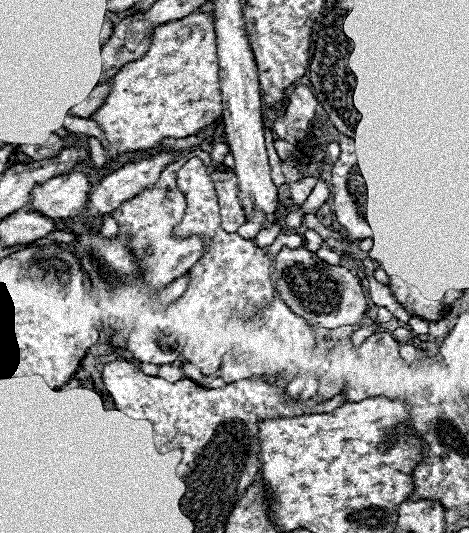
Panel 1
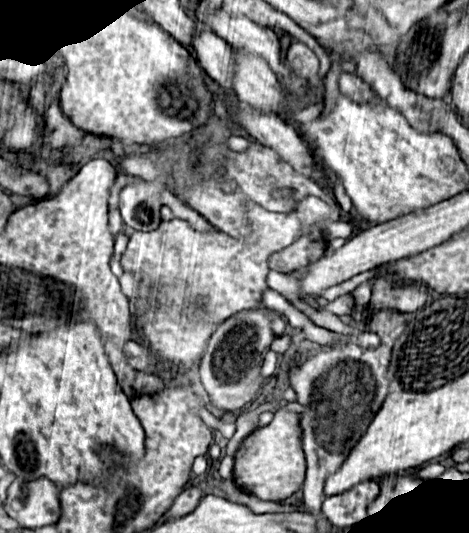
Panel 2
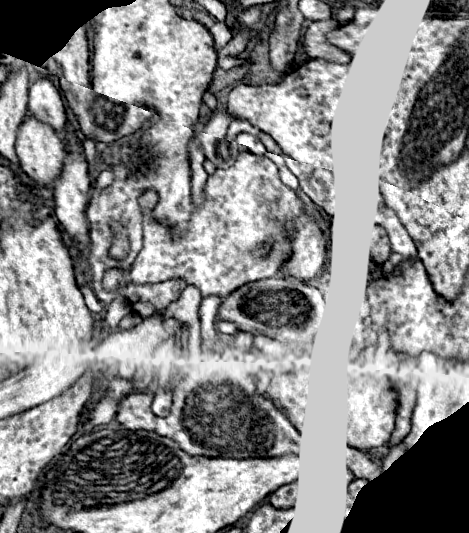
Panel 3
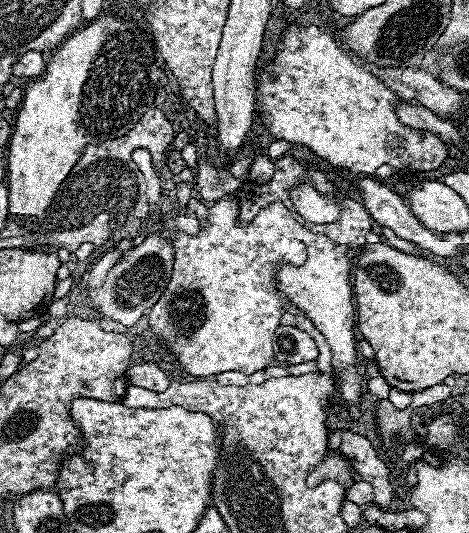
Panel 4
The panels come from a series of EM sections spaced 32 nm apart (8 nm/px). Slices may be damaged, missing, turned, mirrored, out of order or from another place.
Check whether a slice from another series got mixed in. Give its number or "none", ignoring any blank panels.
none

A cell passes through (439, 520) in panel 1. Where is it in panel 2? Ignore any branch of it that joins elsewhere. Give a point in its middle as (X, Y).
(37, 504)

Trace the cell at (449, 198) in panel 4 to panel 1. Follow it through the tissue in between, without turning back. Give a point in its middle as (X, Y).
(60, 198)

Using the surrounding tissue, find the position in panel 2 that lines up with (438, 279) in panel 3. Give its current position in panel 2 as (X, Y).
(133, 427)

